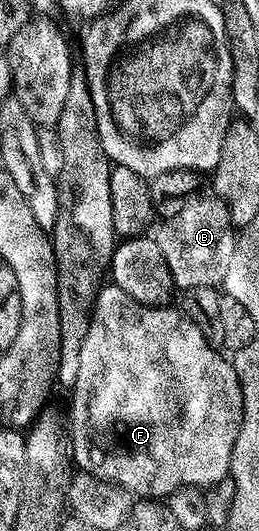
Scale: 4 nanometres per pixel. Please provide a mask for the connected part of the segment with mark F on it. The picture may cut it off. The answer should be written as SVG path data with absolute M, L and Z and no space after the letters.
M103 284L98 288L98 294L95 298L94 310L91 313L91 323L89 324L89 330L85 335L85 342L81 346L81 356L78 361L77 380L75 385L70 387L69 394L71 394L71 422L69 418L69 449L74 462L74 465L78 467L82 473L92 474L105 480L106 482L112 482L117 484L121 488L125 488L130 492L132 496L139 500L163 500L167 495L175 490L178 486L198 486L200 488L206 488L208 486L214 486L216 482L220 482L221 479L228 477L231 469L231 457L233 456L233 446L235 437L238 434L239 424L242 422L242 392L241 384L238 382L237 372L234 370L232 363L227 358L223 359L224 355L220 353L218 349L212 343L205 340L205 336L201 336L201 328L197 328L197 324L193 324L193 320L189 320L183 315L182 309L175 308L171 310L170 305L166 306L146 306L141 304L137 300L133 300L133 296L129 296L129 292L121 292L121 288L117 288L114 284Z

